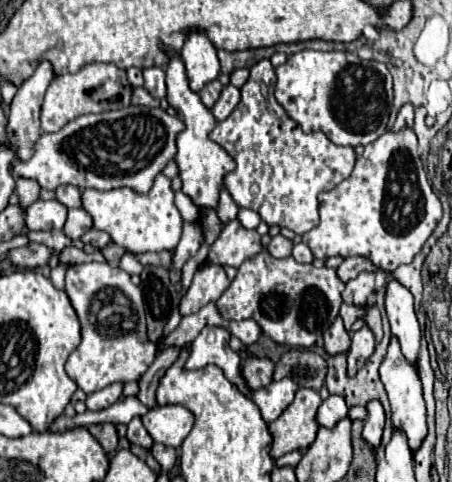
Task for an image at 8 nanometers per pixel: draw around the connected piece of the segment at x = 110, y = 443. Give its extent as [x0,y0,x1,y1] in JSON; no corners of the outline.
[88,422,118,454]

